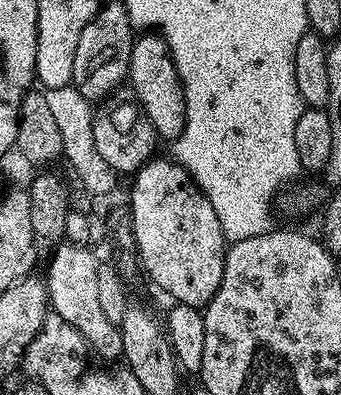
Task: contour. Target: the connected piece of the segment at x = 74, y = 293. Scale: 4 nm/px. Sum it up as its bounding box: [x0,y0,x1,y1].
[46,243,123,361]

